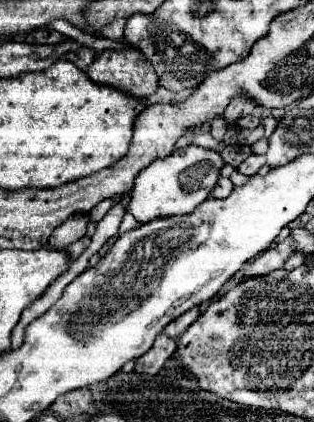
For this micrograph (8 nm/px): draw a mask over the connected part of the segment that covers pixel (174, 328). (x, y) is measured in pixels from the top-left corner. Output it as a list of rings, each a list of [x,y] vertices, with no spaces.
[[[189,309],[189,313],[183,313],[181,317],[177,317],[177,321],[171,321],[165,329],[163,329],[163,335],[171,337],[171,339],[179,339],[179,335],[199,317],[199,309]]]

